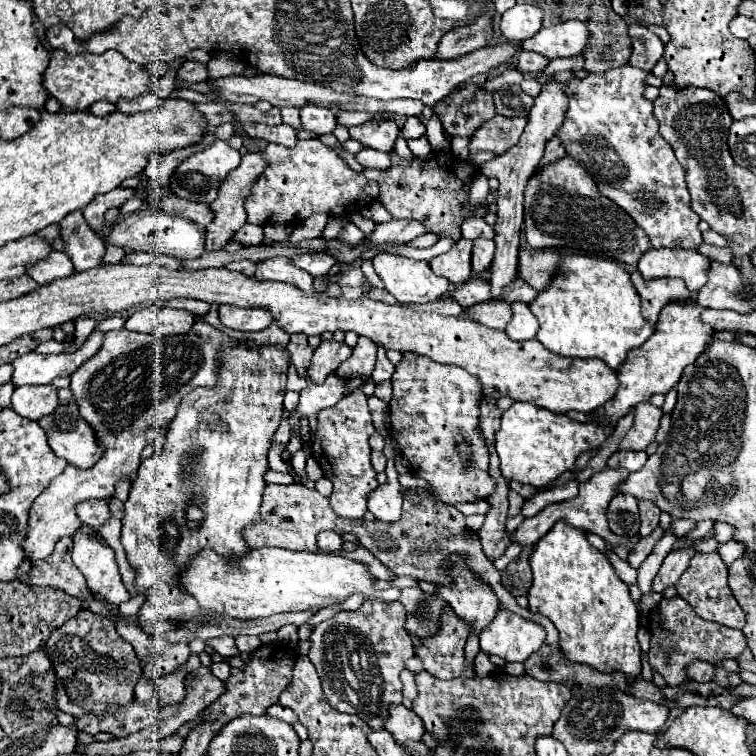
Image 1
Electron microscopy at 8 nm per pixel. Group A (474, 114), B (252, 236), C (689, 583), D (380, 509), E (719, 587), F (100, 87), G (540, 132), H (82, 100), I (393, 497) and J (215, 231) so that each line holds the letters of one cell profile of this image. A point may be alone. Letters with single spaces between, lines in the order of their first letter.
A
B
C E
D I
F H
G
J

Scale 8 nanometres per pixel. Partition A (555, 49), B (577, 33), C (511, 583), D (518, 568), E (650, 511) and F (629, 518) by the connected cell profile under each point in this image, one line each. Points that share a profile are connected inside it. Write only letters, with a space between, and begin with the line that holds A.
A B
C D
E
F

